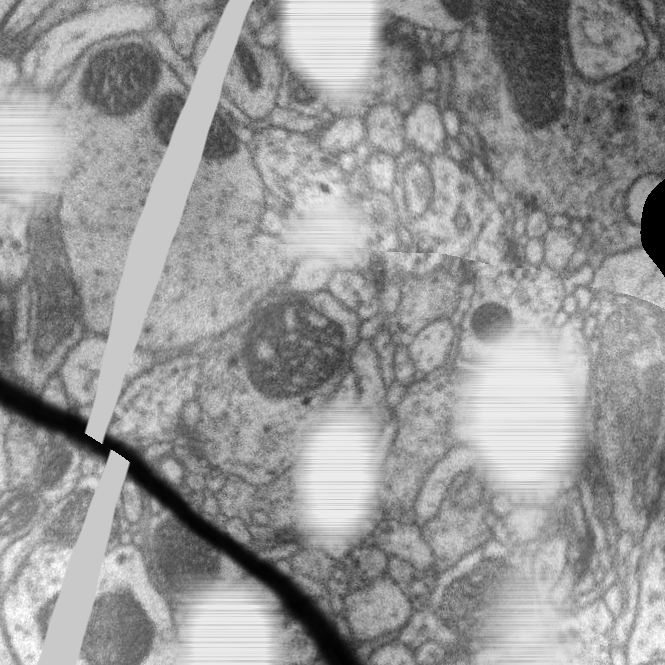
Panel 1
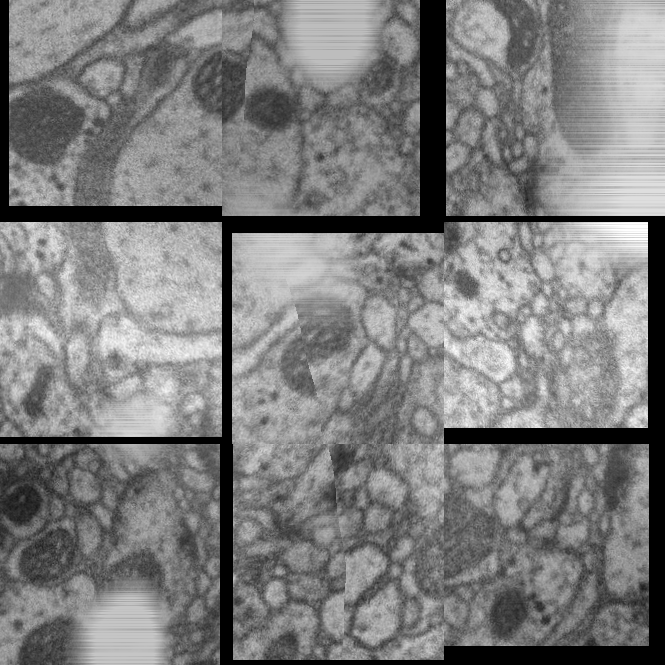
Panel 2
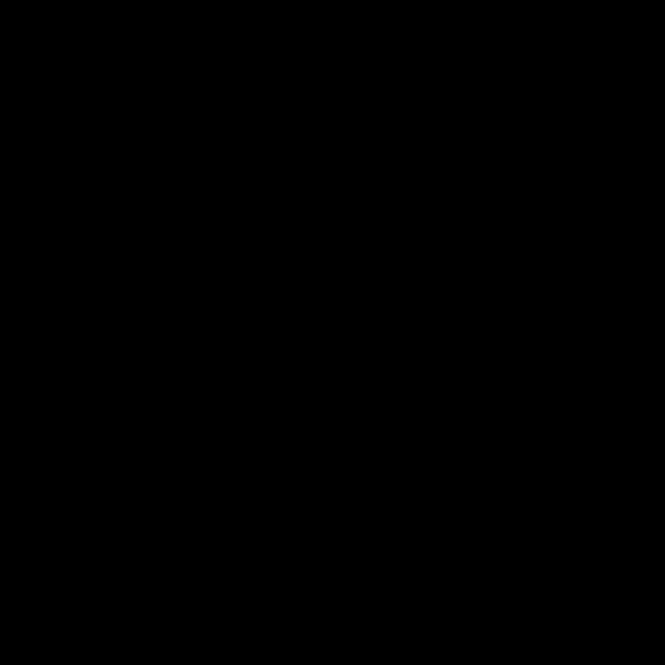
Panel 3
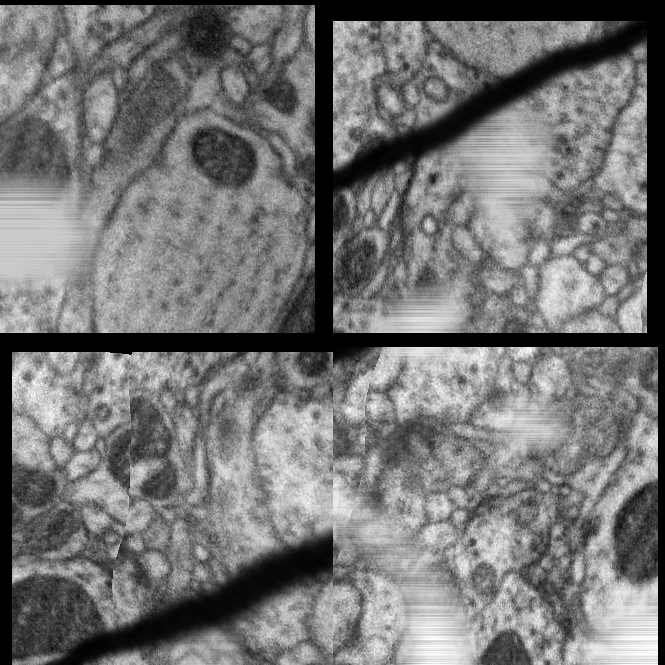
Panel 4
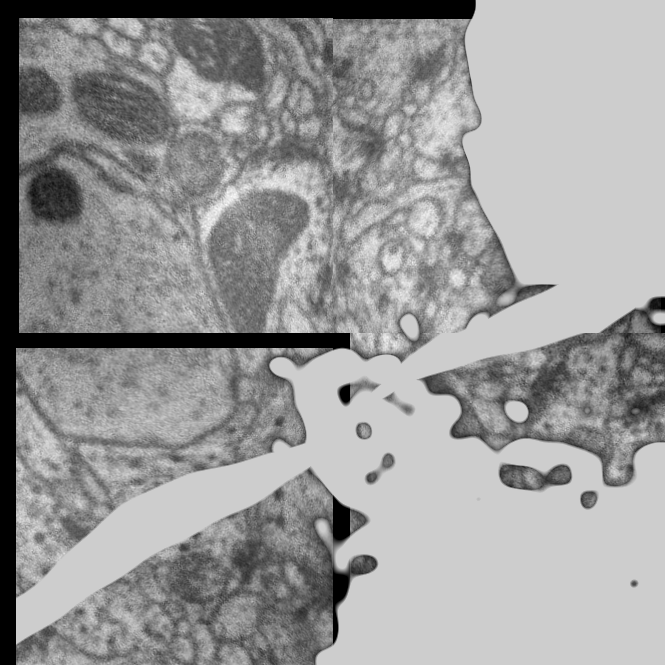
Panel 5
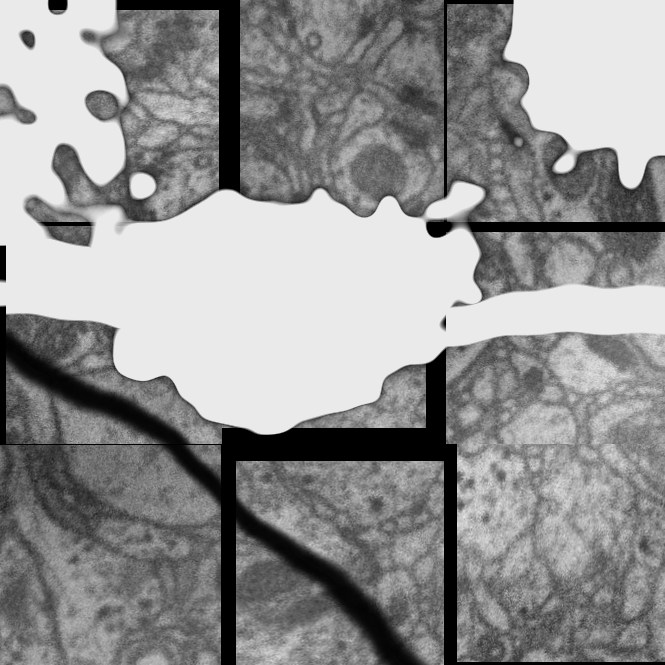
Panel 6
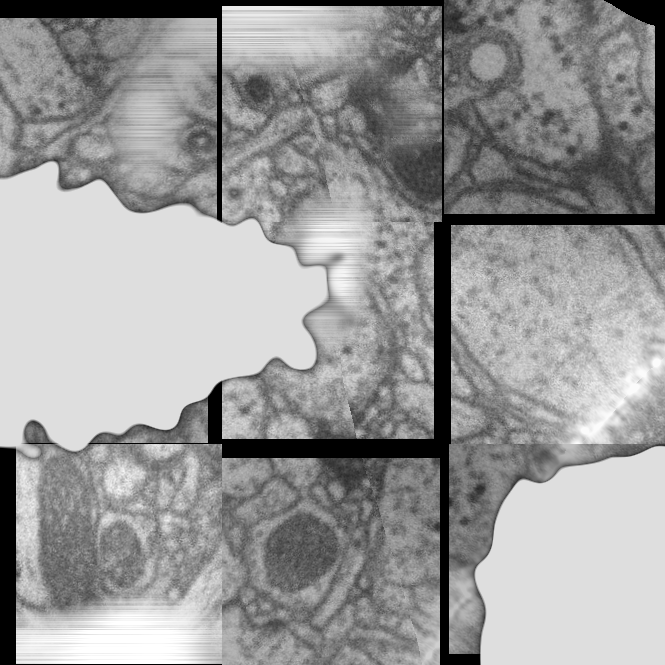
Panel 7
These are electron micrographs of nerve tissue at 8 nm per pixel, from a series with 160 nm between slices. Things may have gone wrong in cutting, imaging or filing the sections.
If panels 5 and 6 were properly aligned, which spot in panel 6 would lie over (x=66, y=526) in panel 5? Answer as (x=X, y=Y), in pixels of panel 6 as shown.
(x=297, y=604)

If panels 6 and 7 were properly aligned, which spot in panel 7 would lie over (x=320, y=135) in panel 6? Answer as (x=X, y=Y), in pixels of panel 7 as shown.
(x=361, y=590)

